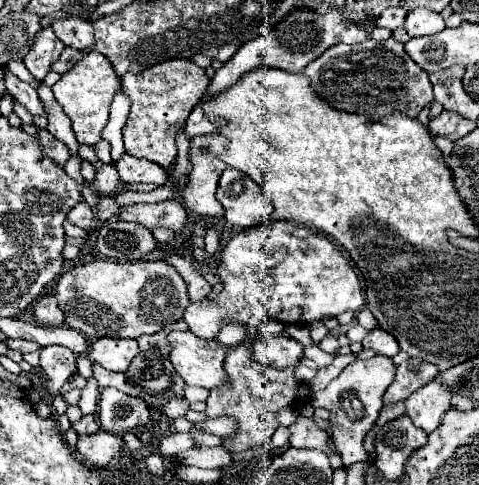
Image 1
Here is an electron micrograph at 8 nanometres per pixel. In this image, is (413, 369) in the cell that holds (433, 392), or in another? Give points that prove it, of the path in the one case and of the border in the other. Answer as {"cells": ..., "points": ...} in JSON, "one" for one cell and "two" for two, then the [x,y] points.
{"cells":"two","points":[[404,402],[413,392],[422,388],[431,380],[436,379]]}

